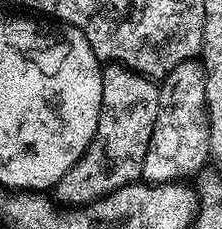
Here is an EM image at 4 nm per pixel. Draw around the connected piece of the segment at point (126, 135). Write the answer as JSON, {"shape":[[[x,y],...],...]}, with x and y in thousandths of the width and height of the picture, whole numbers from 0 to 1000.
{"shape":[[[482,279],[459,306],[459,463],[423,603],[396,624],[369,690],[243,812],[239,856],[266,882],[347,904],[563,808],[608,803],[640,764],[649,677],[667,677],[667,624],[685,555],[703,555],[707,498],[712,371],[559,279]]]}

